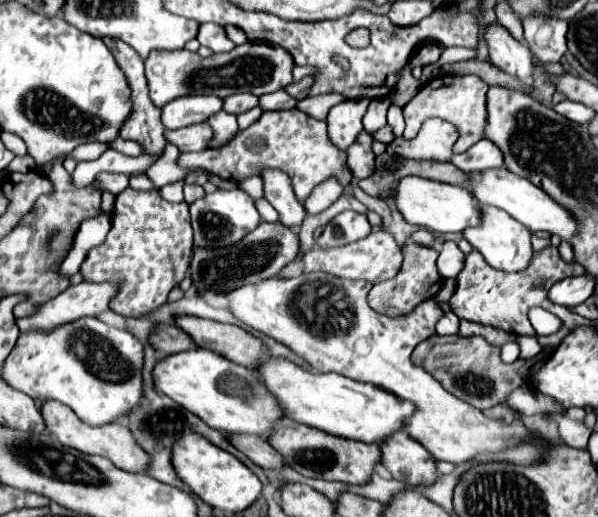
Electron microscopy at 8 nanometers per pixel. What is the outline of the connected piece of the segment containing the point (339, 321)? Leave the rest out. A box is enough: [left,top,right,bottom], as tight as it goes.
[223,273,533,463]

